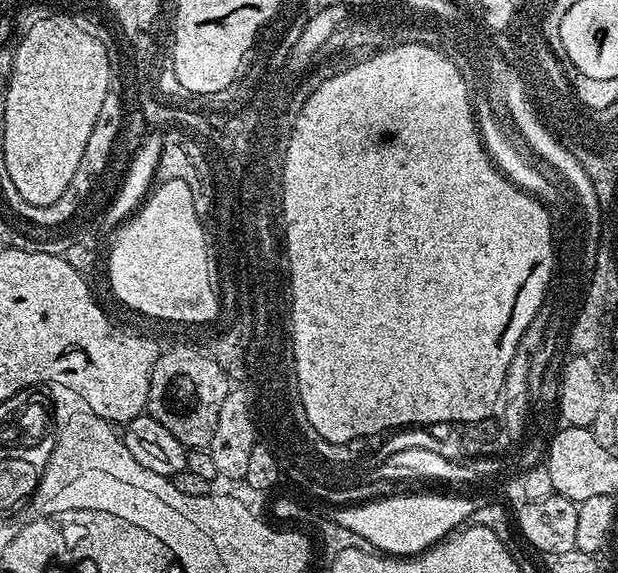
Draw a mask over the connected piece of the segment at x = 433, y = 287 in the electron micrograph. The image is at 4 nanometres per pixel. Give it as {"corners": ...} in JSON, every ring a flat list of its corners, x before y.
{"corners":[[405,47,395,50,393,53,381,55,381,58,373,59,369,65,358,66,357,70,351,70,348,74,334,78,332,82,320,81,313,86,315,97,305,107,305,114,301,114,297,121,296,131,292,136,292,143,288,148,287,165,285,166,285,207,282,208,280,221,283,223,283,258,287,263,287,275,289,279,290,296,292,298,292,343,294,356,294,372,297,375,298,394,303,406,309,411,313,425,325,434,326,438,344,439,353,435,365,434,366,431,377,430,378,427,389,428,389,422,409,422,413,418,477,418,486,414,498,386,505,372,505,365,509,361,509,355,513,352,513,345,517,341,517,335,521,333,522,326,529,321,534,307,537,307,538,298,541,297,542,287,549,276,550,245,549,226,554,222,546,203,538,197,534,197,521,189,508,176,498,169,498,165,489,158,488,152,481,141,481,133,478,130,478,119,475,117,475,106,471,101,469,86,465,82,465,76,454,62,446,62,438,57,432,50,424,50,421,47]]}

